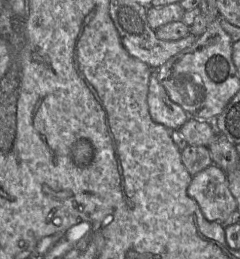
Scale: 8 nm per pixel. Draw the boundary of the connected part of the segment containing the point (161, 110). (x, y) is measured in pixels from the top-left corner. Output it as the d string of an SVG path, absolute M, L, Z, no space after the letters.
M152 68L148 107L151 118L170 130L179 129L191 116L178 104L174 103L157 78L157 69Z

